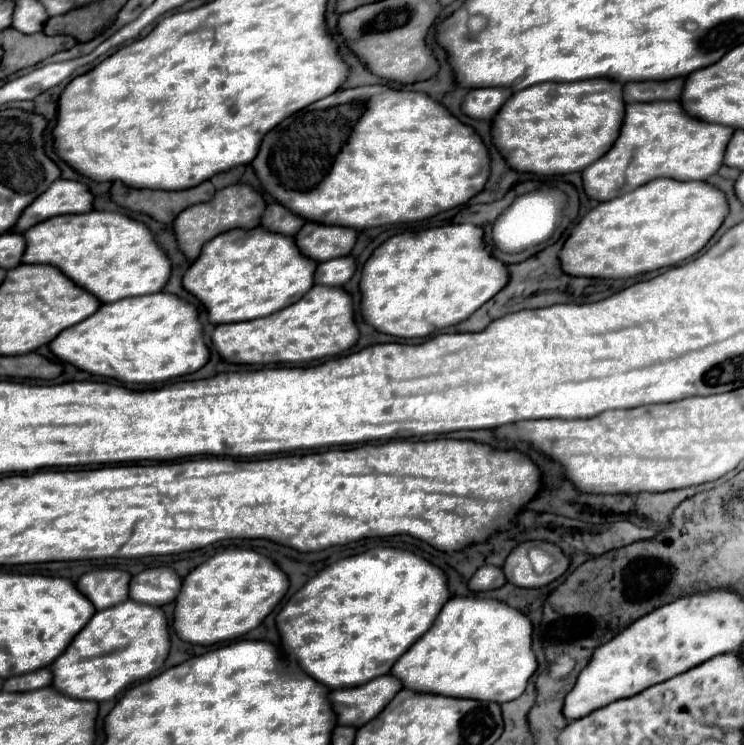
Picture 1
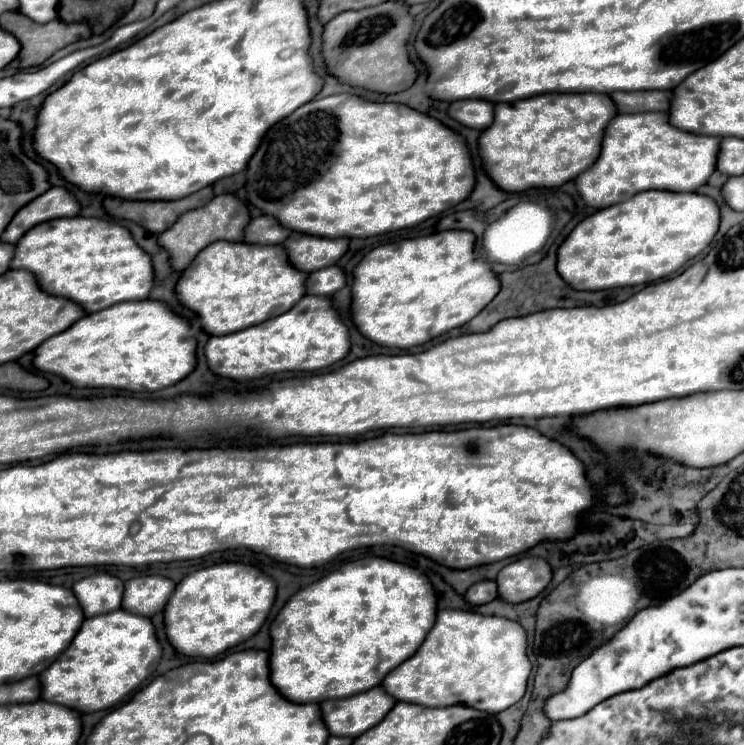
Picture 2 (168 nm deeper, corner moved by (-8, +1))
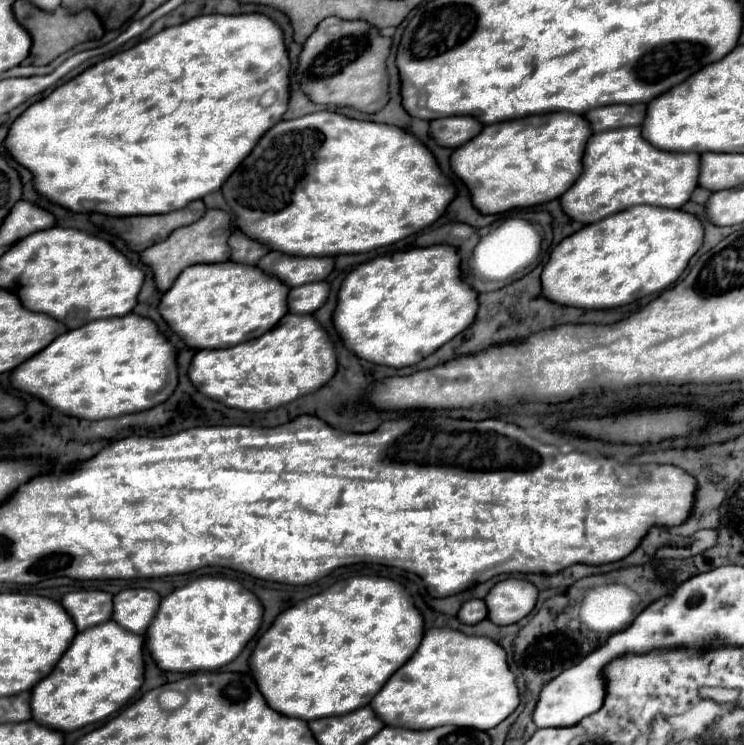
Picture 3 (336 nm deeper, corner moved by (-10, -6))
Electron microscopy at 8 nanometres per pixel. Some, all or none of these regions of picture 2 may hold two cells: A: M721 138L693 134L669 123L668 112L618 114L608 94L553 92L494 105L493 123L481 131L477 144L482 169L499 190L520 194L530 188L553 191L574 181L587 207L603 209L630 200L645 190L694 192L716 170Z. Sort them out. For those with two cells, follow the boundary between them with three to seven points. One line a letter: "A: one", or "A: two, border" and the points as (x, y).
A: two, border (616, 116), (604, 128), (598, 155), (574, 180)

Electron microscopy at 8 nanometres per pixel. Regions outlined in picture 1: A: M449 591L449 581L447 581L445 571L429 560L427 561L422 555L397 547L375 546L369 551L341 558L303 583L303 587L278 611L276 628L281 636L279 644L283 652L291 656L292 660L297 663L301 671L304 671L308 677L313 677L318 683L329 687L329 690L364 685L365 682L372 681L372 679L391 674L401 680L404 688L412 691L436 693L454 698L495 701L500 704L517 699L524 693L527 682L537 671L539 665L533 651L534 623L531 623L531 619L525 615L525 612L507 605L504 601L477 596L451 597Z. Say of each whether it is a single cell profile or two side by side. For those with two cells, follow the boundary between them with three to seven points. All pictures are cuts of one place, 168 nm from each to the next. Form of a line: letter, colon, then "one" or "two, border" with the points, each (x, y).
A: two, border (451, 597), (441, 607), (429, 628), (392, 665), (390, 673)

